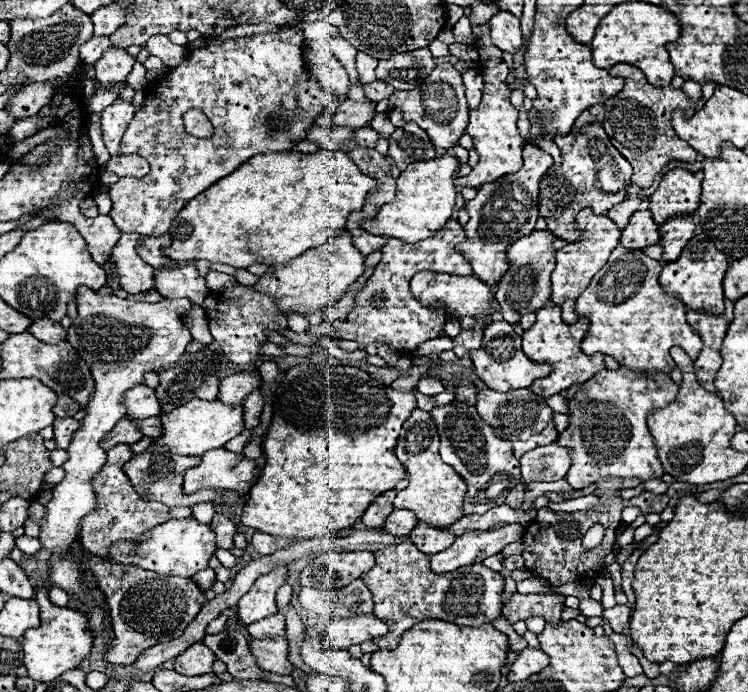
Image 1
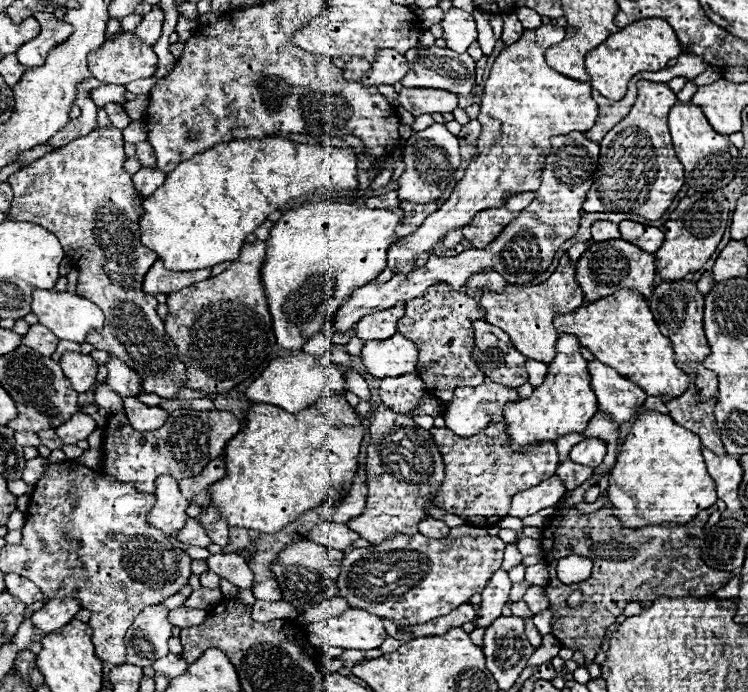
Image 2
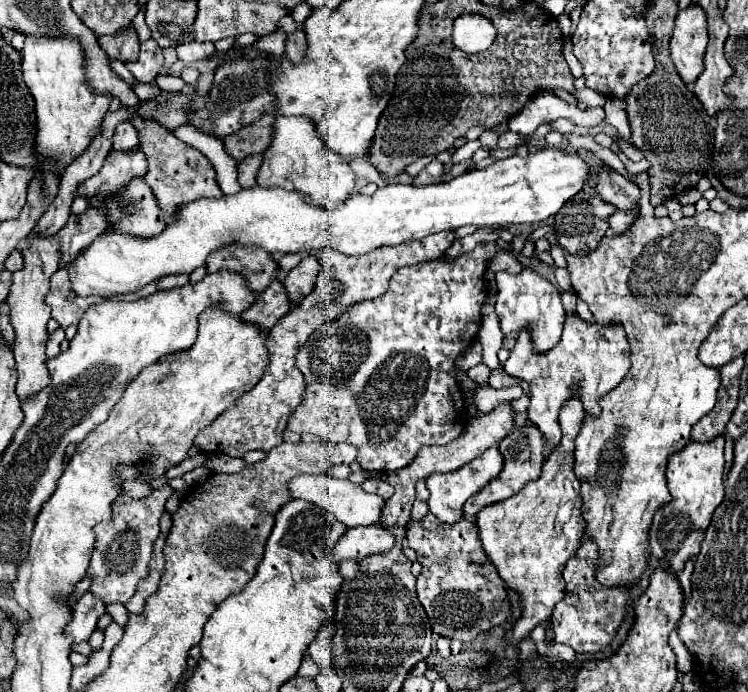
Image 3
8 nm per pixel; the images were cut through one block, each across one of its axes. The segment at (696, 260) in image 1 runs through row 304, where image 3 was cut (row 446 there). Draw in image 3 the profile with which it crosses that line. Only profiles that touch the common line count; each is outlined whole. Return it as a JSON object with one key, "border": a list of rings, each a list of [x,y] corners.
{"border":[[[724,436],[706,444],[690,442],[682,452],[670,458],[666,478],[674,500],[668,506],[662,506],[654,516],[650,526],[650,552],[664,562],[666,570],[678,574],[684,570],[684,564],[700,552],[712,512],[724,500]]]}

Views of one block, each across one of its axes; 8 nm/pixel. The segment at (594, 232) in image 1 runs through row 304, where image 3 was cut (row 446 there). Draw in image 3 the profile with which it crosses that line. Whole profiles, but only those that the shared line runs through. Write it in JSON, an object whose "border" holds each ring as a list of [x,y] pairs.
{"border":[[[572,398],[560,410],[562,442],[544,460],[540,478],[536,482],[528,482],[516,496],[486,506],[486,510],[478,512],[476,516],[486,554],[496,564],[504,584],[520,594],[520,620],[516,620],[512,628],[504,632],[506,644],[510,646],[518,646],[534,630],[534,626],[550,618],[554,606],[564,598],[566,584],[562,570],[582,544],[584,520],[580,514],[580,482],[572,472],[574,438],[578,436],[582,422],[582,402]]]}

